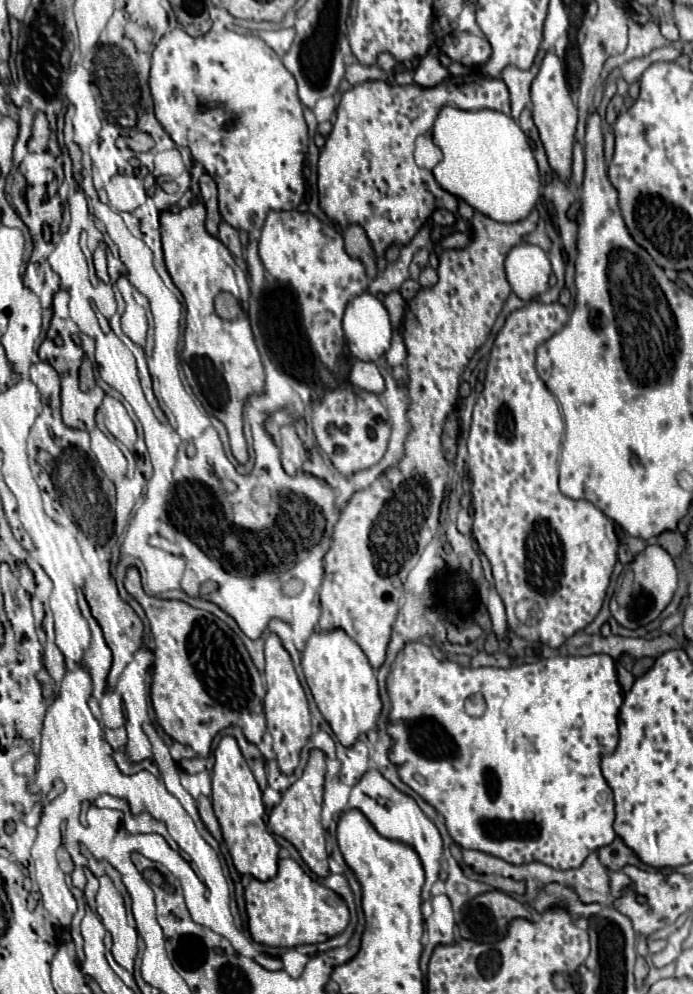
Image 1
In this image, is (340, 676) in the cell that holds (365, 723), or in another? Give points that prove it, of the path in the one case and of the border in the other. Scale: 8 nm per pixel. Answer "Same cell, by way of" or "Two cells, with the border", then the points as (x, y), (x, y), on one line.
Same cell, by way of (345, 670)

